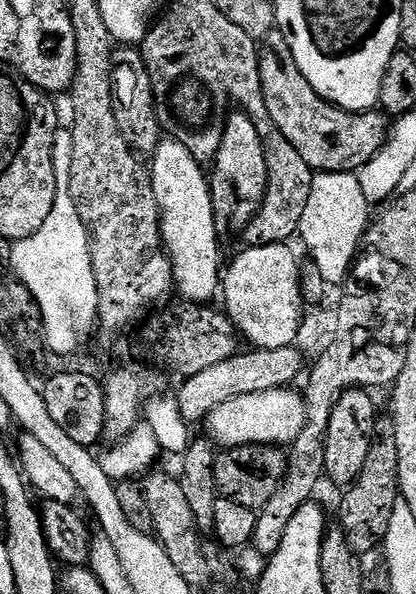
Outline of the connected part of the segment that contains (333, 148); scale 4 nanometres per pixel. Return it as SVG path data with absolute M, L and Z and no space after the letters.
M278 31L268 33L262 42L259 70L265 107L277 131L297 147L297 155L301 155L313 171L358 174L363 165L383 148L383 142L389 136L388 118L379 111L354 113L319 97L317 91L309 87L305 75L301 75L293 51L289 51Z

